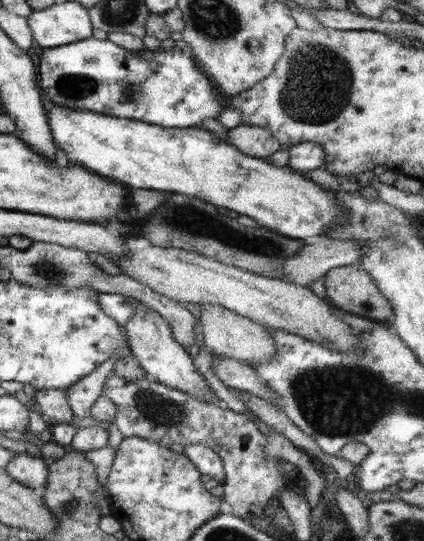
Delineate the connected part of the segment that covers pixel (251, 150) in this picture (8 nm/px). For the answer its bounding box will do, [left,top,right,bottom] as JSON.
[225,124,284,159]

